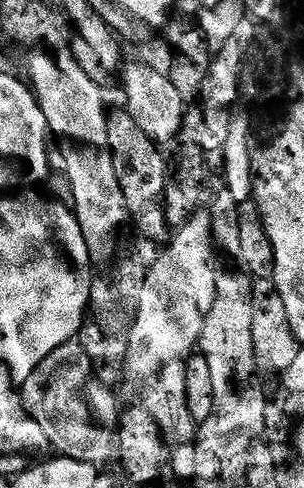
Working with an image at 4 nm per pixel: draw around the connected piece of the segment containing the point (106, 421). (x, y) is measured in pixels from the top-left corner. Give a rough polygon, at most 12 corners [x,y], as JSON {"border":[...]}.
{"border":[[81,341],[21,383],[22,403],[63,458],[103,464],[120,405]]}

